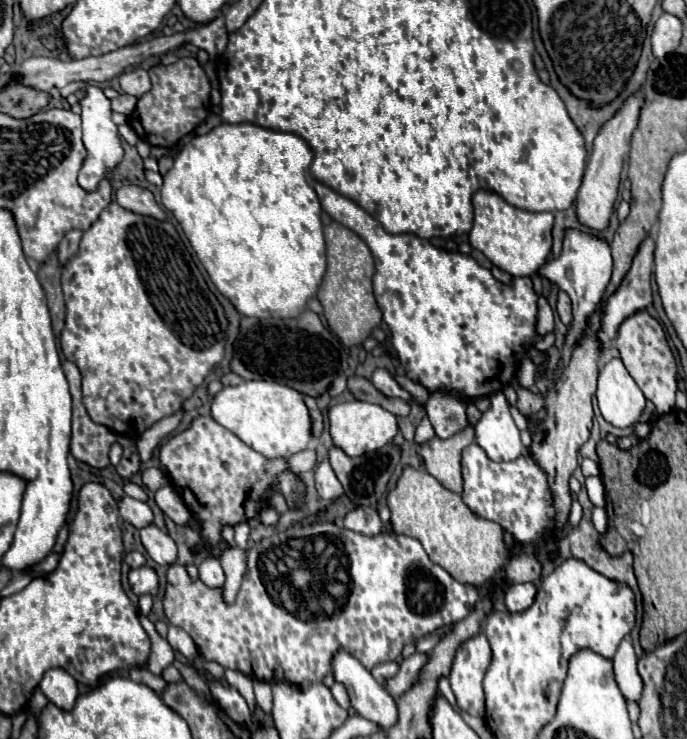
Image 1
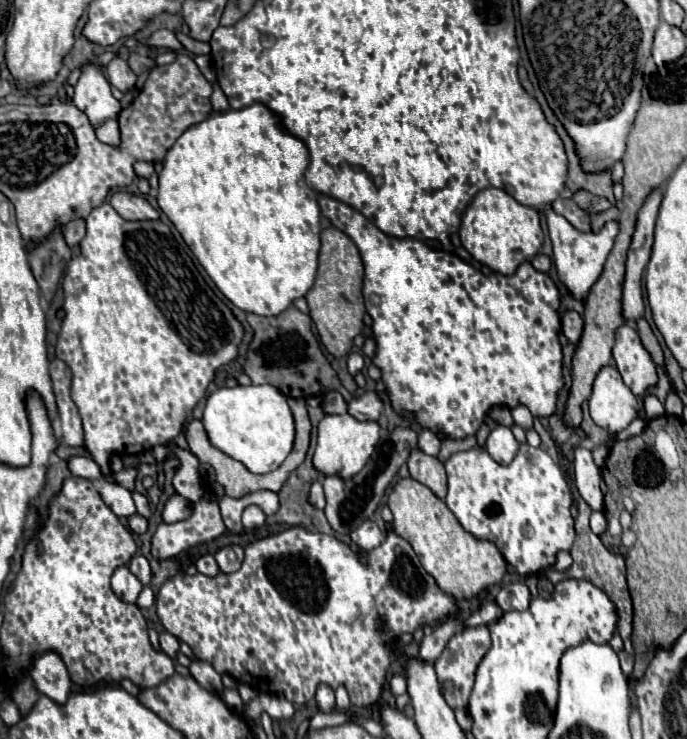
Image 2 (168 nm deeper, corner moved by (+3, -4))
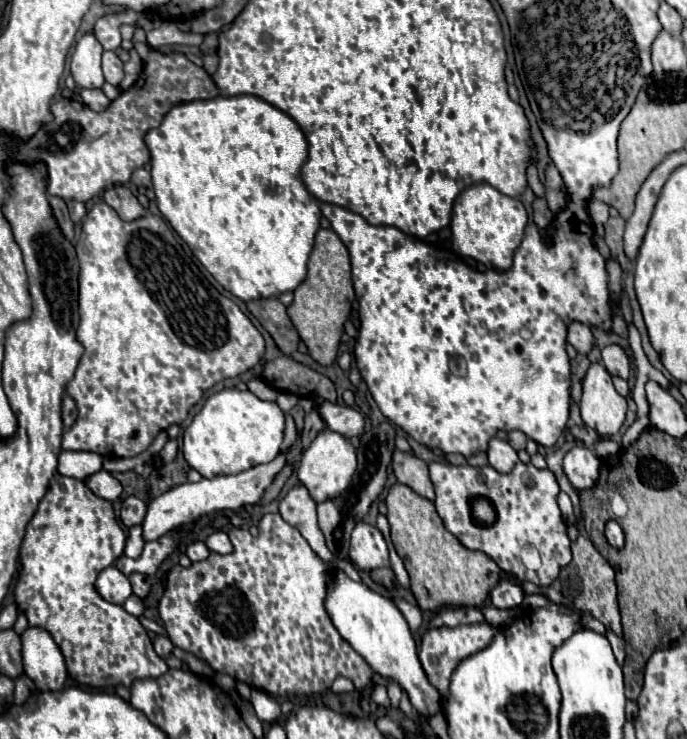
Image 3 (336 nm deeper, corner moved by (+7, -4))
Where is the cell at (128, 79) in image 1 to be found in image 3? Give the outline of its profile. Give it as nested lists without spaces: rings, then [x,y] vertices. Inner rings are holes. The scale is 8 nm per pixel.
[[[103,52],[103,76],[113,86],[121,84],[125,72],[123,72],[123,62],[117,58],[115,52]]]

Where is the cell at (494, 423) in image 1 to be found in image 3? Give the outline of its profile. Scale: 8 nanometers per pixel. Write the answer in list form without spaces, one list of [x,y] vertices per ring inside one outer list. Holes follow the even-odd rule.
[[[497,436],[491,438],[487,454],[489,454],[489,464],[491,464],[497,472],[501,472],[501,474],[511,472],[513,466],[515,466],[515,462],[517,462],[517,452],[513,450],[513,446],[511,446],[509,442],[497,438]]]

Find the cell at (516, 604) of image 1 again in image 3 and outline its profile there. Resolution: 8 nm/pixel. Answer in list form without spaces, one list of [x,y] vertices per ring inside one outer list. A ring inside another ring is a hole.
[[[501,580],[493,590],[491,590],[491,604],[495,608],[503,608],[503,610],[515,610],[521,608],[523,604],[523,590],[509,582],[509,580]]]

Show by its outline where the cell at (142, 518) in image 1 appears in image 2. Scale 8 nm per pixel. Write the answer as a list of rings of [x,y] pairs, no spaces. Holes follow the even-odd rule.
[[[101,482],[99,484],[99,494],[103,498],[103,502],[117,514],[117,516],[133,516],[137,510],[135,510],[135,504],[133,504],[133,498],[131,498],[131,492],[125,490],[123,486],[115,484],[115,482]]]

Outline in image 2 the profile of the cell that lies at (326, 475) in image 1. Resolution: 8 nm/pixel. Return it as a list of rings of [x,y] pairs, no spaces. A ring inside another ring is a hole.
[[[313,482],[311,484],[311,490],[309,490],[309,504],[313,508],[323,508],[325,506],[325,496],[323,496],[323,486],[319,482]]]

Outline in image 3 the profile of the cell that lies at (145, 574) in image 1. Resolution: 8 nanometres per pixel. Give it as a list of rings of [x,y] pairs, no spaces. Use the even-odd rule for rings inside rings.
[[[109,566],[99,574],[97,592],[113,604],[123,604],[133,594],[129,578],[117,566]]]

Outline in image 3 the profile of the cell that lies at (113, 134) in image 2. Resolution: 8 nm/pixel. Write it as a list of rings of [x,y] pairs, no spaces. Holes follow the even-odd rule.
[[[83,90],[81,92],[85,104],[93,110],[93,112],[105,112],[105,108],[109,106],[107,96],[103,94],[103,90]]]

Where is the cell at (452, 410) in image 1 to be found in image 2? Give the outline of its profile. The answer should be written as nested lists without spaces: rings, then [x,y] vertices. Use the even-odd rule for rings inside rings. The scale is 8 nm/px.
[[[419,430],[419,442],[417,448],[429,456],[437,456],[441,446],[441,440],[431,432],[431,430]]]

